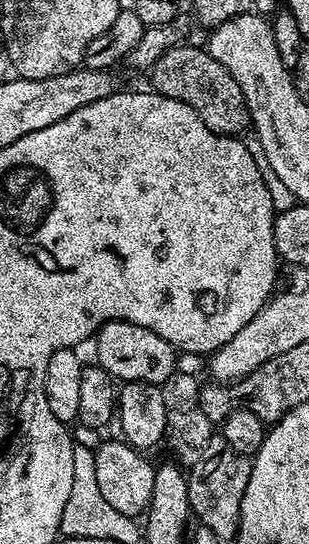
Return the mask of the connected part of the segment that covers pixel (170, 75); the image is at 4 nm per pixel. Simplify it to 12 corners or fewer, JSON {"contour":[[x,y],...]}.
{"contour":[[205,46],[168,49],[149,86],[184,101],[219,133],[247,126],[226,115],[224,65]]}

